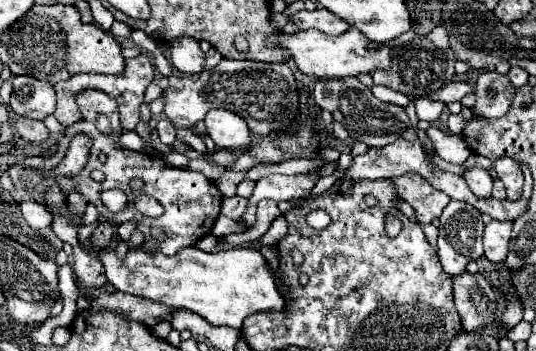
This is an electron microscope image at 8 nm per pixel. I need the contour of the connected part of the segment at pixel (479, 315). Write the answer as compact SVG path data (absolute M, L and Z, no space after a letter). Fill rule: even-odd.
M463 272L461 276L451 276L451 280L455 308L467 332L475 332L499 322L495 292L483 274Z

